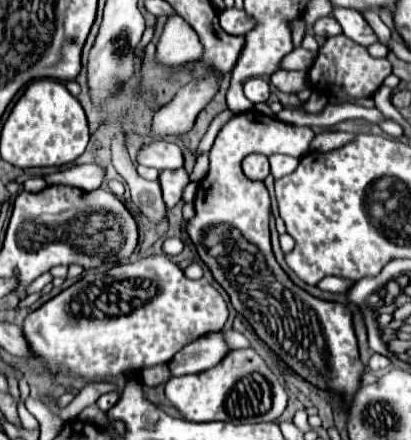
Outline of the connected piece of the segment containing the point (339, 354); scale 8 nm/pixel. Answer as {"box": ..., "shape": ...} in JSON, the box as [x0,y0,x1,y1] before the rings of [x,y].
{"box":[187,109,365,401],"shape":[[[253,109],[235,114],[221,127],[211,147],[209,173],[198,185],[195,217],[187,223],[187,233],[199,257],[231,297],[231,305],[245,315],[255,333],[287,367],[317,387],[343,393],[349,401],[365,369],[359,361],[351,313],[341,303],[315,299],[291,283],[271,251],[269,193],[263,183],[250,181],[241,171],[241,161],[249,153],[303,157],[313,137],[315,133],[309,127],[287,125]]]}

